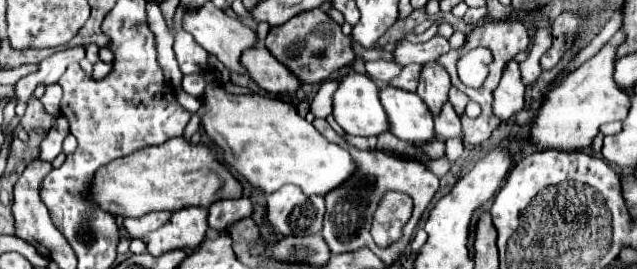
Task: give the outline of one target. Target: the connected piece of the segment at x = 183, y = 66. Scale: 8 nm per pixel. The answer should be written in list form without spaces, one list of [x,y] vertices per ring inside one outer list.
[[[175,31],[173,51],[183,75],[203,75],[207,87],[201,97],[201,125],[213,145],[223,153],[227,165],[231,165],[249,183],[259,185],[265,193],[273,193],[279,187],[293,183],[299,185],[305,195],[325,195],[325,191],[341,185],[355,169],[351,155],[339,145],[329,143],[307,123],[289,99],[275,95],[233,95],[215,83],[215,73],[209,67],[209,53],[195,43],[195,39],[183,31]]]

